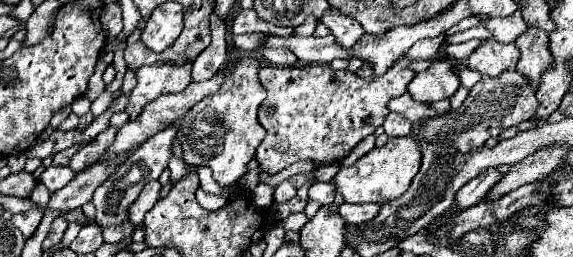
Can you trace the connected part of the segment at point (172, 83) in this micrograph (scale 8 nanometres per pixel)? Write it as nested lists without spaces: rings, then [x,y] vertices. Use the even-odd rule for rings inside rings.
[[[187,59],[187,63],[183,65],[157,63],[137,69],[137,87],[131,91],[125,107],[130,119],[136,119],[141,109],[159,95],[179,93],[187,89],[187,85],[191,83],[191,67],[193,61]]]

